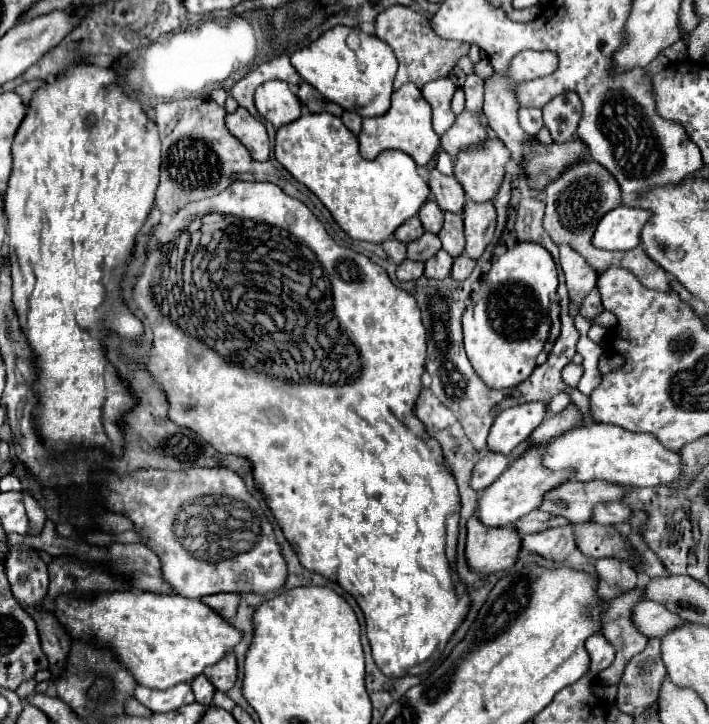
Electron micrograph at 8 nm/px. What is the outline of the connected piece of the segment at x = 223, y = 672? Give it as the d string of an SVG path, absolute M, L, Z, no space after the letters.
M226 654L226 658L222 658L222 662L216 662L214 666L208 666L204 670L204 676L214 684L216 690L228 692L234 682L236 682L236 656L234 654Z

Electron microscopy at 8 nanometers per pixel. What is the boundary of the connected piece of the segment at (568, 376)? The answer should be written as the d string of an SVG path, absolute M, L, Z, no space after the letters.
M568 364L564 370L562 370L562 380L566 382L568 388L576 388L580 378L582 378L582 372L584 368L582 366L576 366L576 364Z

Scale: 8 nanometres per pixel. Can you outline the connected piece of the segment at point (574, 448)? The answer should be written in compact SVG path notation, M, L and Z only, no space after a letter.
M584 424L566 430L564 434L552 438L546 444L546 450L542 454L542 466L548 470L566 470L570 468L574 472L572 480L576 482L592 482L592 480L604 480L610 484L620 486L660 486L660 484L672 484L678 480L680 474L680 454L664 448L652 434L634 434L628 430L622 430L616 424Z

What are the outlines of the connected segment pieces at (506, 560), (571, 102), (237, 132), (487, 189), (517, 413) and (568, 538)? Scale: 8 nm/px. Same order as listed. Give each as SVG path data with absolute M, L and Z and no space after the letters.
M476 516L468 520L466 562L472 572L506 572L514 566L518 554L520 536L514 528L486 528Z
M574 92L560 94L544 106L544 124L552 134L552 140L562 144L576 136L576 128L582 116L580 98Z
M238 108L226 116L226 126L250 150L254 160L268 160L270 140L264 124L258 118L254 118L248 110Z
M488 140L484 146L470 146L458 154L454 176L466 190L466 198L474 202L494 200L506 172L510 152L502 140Z
M532 402L504 410L492 424L488 434L488 450L508 456L518 444L522 444L532 430L544 420L546 404Z
M568 524L564 528L550 528L550 530L544 530L538 534L522 536L522 550L538 554L546 560L564 562L568 558L568 554L572 554L576 550L572 526Z

